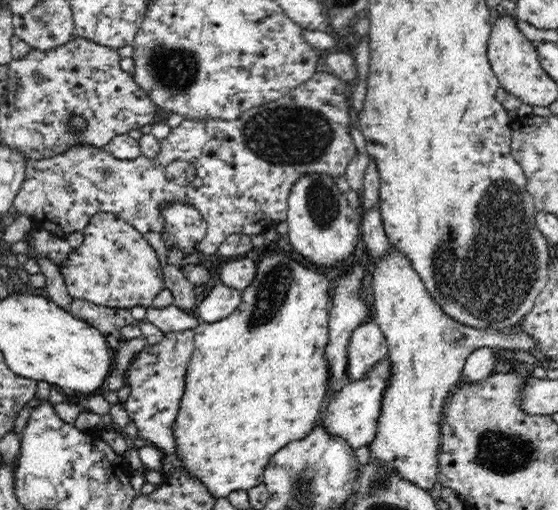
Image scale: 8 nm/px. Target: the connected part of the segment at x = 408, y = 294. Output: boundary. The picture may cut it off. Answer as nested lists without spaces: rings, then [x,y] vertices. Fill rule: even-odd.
[[[391,247],[388,251],[388,254],[383,256],[383,259],[380,259],[377,262],[377,265],[374,266],[369,276],[373,279],[371,282],[374,289],[374,312],[376,313],[376,323],[379,324],[380,330],[384,333],[384,337],[386,337],[387,342],[387,356],[390,357],[390,372],[391,378],[389,379],[388,385],[385,387],[385,392],[383,395],[383,404],[381,407],[381,412],[379,413],[378,420],[378,430],[376,430],[375,440],[368,445],[370,447],[370,462],[372,463],[380,463],[380,467],[382,469],[387,470],[384,474],[376,474],[376,480],[372,482],[372,485],[376,483],[376,485],[384,485],[387,487],[389,480],[392,475],[400,475],[400,477],[406,479],[406,481],[420,487],[420,489],[424,491],[432,490],[434,484],[439,480],[439,458],[440,458],[440,450],[442,446],[442,437],[441,437],[441,423],[442,420],[442,412],[445,410],[445,400],[449,397],[450,392],[452,392],[452,388],[458,384],[461,380],[461,373],[463,366],[466,362],[466,358],[468,358],[470,352],[472,350],[476,350],[478,348],[482,348],[484,346],[494,346],[500,350],[508,350],[508,351],[517,351],[523,350],[526,352],[538,351],[538,345],[536,339],[529,334],[526,334],[526,331],[514,333],[509,331],[501,331],[496,329],[477,329],[476,327],[469,327],[466,325],[462,325],[454,319],[448,317],[442,309],[440,309],[440,305],[432,299],[432,295],[428,294],[428,290],[424,287],[424,283],[422,283],[422,279],[420,279],[420,275],[412,269],[412,265],[410,265],[410,261],[408,258],[404,257],[404,254],[400,253],[398,249]]]

